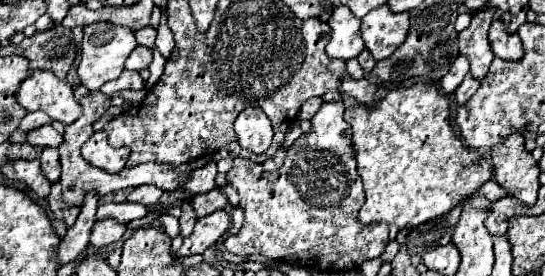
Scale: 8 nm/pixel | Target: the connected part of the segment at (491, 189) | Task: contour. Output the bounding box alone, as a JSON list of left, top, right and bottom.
[478,180,506,202]

